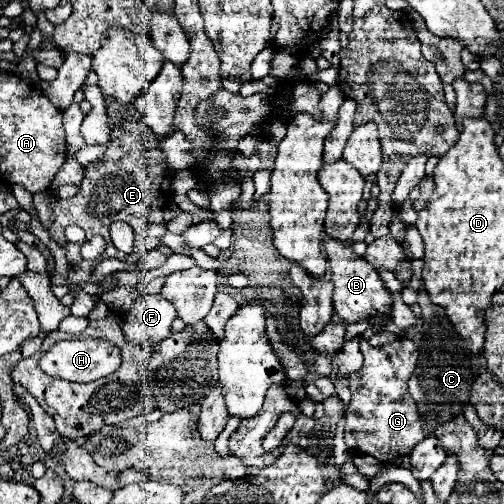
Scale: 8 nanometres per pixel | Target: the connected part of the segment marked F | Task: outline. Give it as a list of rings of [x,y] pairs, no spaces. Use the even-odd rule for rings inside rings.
[[[144,294],[128,310],[124,334],[130,342],[155,346],[172,334],[174,318],[176,308],[162,294]]]

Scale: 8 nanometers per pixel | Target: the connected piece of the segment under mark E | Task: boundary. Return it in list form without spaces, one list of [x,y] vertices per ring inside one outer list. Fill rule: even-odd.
[[[124,120],[124,124],[118,124],[116,128],[112,128],[108,150],[106,150],[104,158],[100,162],[94,162],[94,164],[84,168],[84,180],[80,184],[80,192],[74,198],[58,198],[52,204],[54,222],[48,228],[50,238],[66,250],[66,260],[72,266],[78,264],[82,270],[92,272],[104,258],[118,258],[118,260],[124,260],[124,262],[134,260],[134,256],[118,252],[114,248],[114,244],[110,240],[110,234],[108,234],[108,228],[116,220],[122,220],[122,222],[130,224],[134,228],[134,236],[136,236],[134,246],[140,248],[140,244],[144,242],[142,224],[146,222],[146,214],[154,206],[154,198],[156,198],[156,192],[158,192],[158,184],[154,184],[154,180],[166,180],[166,172],[168,170],[164,168],[164,162],[160,160],[160,154],[156,152],[154,132],[140,120]],[[144,140],[152,142],[152,156],[148,156],[148,152],[144,152],[144,148],[140,148],[140,144],[144,144]],[[68,224],[76,224],[76,226],[84,228],[86,240],[90,240],[96,234],[104,236],[106,250],[94,260],[84,260],[80,256],[80,244],[64,242],[64,228]]]

